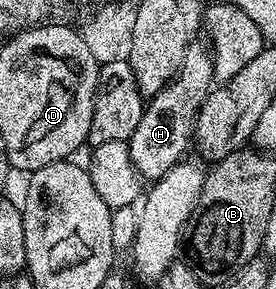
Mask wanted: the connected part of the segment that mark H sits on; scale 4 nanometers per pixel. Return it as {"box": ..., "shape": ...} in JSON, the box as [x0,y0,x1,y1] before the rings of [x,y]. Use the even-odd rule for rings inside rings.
{"box":[127,40,213,182],"shape":[[[193,40],[186,47],[179,71],[168,85],[150,97],[138,127],[134,127],[134,135],[127,141],[130,159],[145,182],[159,181],[187,154],[184,152],[194,141],[196,116],[213,88],[212,54],[203,40]]]}

